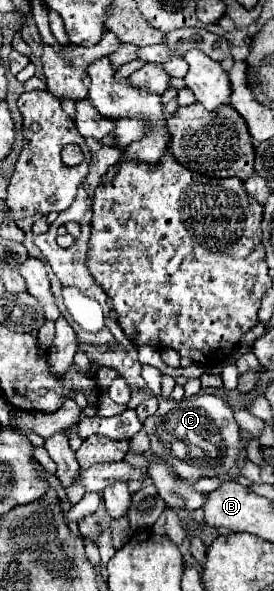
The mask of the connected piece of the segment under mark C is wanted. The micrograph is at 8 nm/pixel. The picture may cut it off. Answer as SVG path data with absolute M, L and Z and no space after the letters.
M162 392L156 398L160 402L156 414L144 420L150 450L158 460L170 464L186 484L208 476L222 476L236 466L236 458L242 450L240 428L234 422L232 408L224 400L212 394L196 394L192 398L172 400L164 398Z

